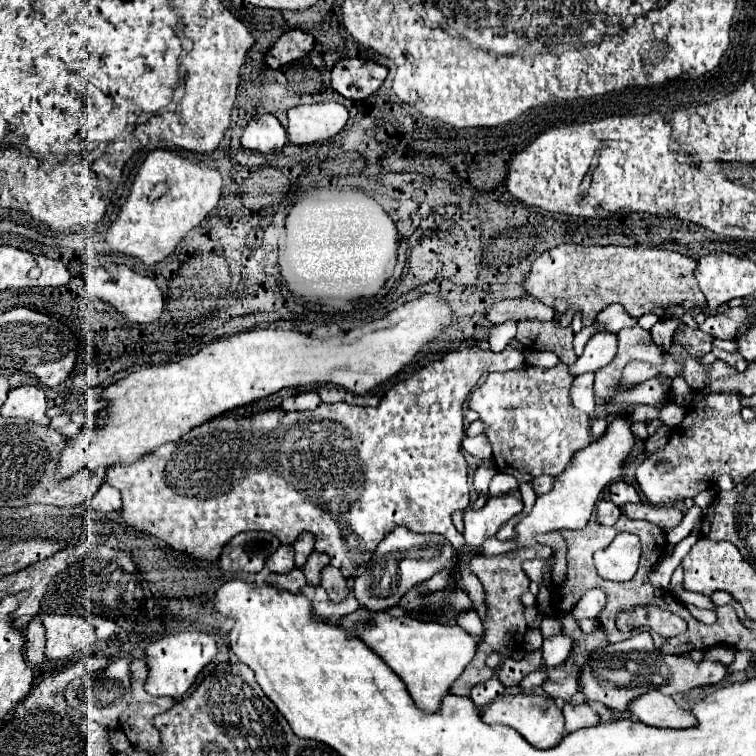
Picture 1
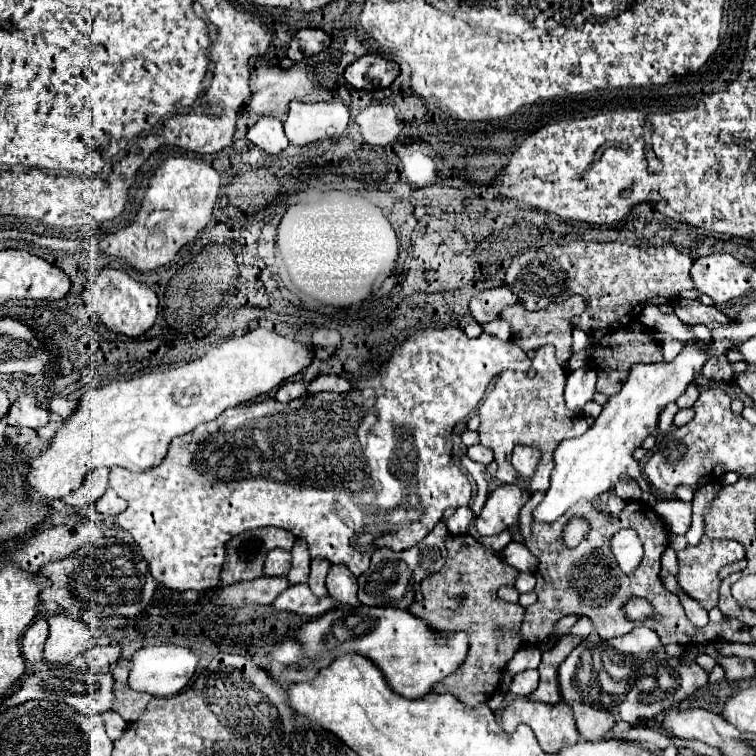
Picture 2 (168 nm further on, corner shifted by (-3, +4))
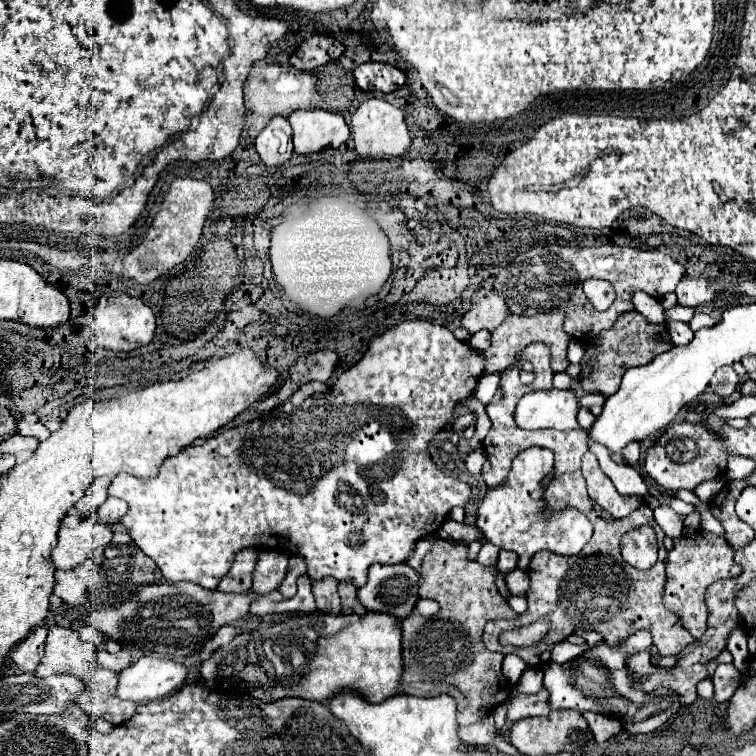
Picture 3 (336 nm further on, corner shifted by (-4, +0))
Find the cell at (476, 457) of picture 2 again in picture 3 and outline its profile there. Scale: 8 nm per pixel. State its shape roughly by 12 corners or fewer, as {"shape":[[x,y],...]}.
{"shape":[[484,450],[466,456],[468,472],[480,474],[488,456]]}

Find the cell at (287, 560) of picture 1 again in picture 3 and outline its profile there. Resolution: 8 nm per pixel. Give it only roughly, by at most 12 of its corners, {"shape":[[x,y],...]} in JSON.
{"shape":[[266,550],[258,558],[252,590],[268,594],[288,570],[288,554]]}

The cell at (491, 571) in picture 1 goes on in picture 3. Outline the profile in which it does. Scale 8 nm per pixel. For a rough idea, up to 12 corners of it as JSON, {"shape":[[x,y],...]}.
{"shape":[[436,540],[432,618],[402,622],[404,694],[450,694],[460,726],[510,698],[488,620],[518,618],[496,566]]}

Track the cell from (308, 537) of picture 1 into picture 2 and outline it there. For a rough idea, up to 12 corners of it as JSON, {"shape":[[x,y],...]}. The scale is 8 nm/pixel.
{"shape":[[297,540],[291,554],[289,584],[307,582],[309,562],[307,544]]}

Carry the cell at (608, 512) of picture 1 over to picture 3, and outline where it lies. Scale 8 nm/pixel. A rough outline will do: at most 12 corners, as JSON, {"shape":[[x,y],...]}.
{"shape":[[592,452],[582,458],[588,496],[614,518],[642,504],[638,496],[618,494]]}

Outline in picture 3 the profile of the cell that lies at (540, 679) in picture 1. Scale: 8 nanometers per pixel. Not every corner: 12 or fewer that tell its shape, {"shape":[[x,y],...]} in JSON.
{"shape":[[526,668],[512,694],[538,694],[542,668]]}

